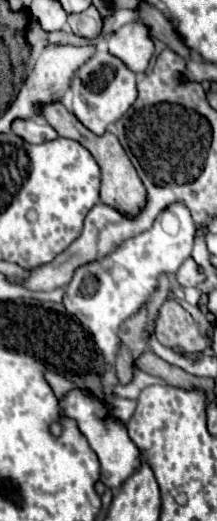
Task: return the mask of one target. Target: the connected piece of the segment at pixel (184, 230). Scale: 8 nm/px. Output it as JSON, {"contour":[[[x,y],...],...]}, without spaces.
{"contour":[[[176,201],[156,217],[152,229],[124,241],[122,247],[118,247],[106,259],[88,263],[76,271],[64,295],[64,305],[76,317],[76,321],[82,323],[82,327],[94,337],[94,343],[104,353],[108,365],[114,365],[116,359],[116,331],[120,323],[134,315],[146,303],[146,299],[156,289],[160,273],[176,273],[180,263],[190,257],[194,231],[196,225],[190,209],[182,201]]]}

